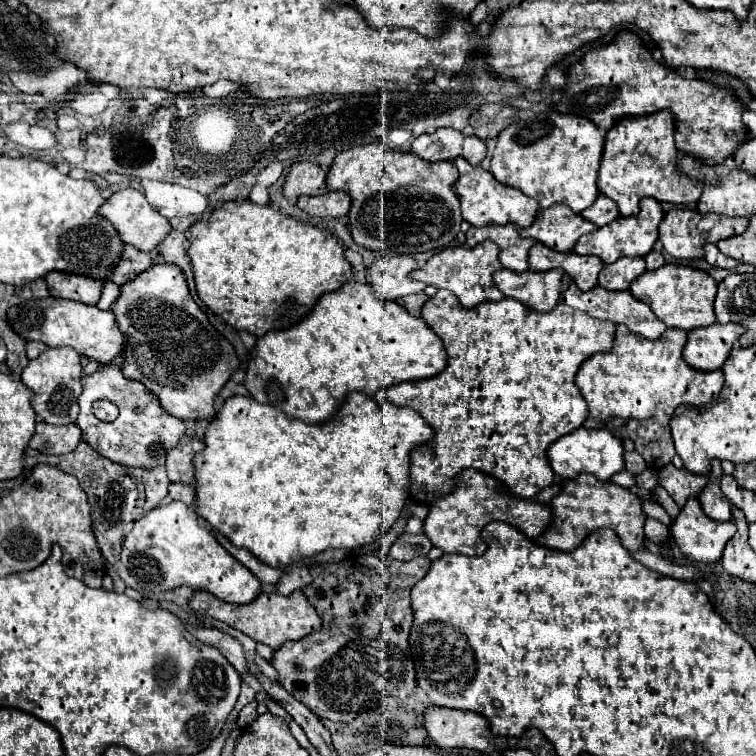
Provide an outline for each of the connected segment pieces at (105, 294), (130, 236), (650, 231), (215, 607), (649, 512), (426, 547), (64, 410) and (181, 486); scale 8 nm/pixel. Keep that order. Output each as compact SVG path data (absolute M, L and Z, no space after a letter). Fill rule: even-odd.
M106 281L104 291L102 291L102 297L98 301L98 307L100 309L110 309L110 305L118 299L118 293L120 293L120 287L116 283L112 283L112 281Z
M122 189L122 191L116 191L110 199L104 201L104 205L100 207L98 211L104 219L108 219L116 233L120 235L120 239L128 245L134 245L136 249L140 251L152 251L154 247L160 245L160 241L168 235L170 231L170 223L166 217L162 217L160 213L156 213L156 209L152 209L146 201L146 197L138 191L138 189Z
M644 197L644 201L640 201L640 211L636 215L630 217L618 217L616 221L598 227L594 233L582 235L574 247L576 253L580 255L596 255L600 257L604 263L614 263L620 257L644 257L648 255L648 251L654 249L654 243L658 239L658 225L664 217L664 211L660 207L660 203L652 197Z
M194 591L188 605L198 615L218 619L218 621L246 633L254 641L270 645L272 649L278 649L284 641L296 641L296 639L306 637L312 631L320 629L320 617L312 609L312 605L306 601L302 591L294 591L288 597L278 595L278 593L260 593L260 597L256 597L256 601L250 601L246 605L232 605L232 603L220 601L218 597L212 597L208 591Z
M645 500L643 501L643 511L648 517L652 517L664 525L671 524L671 517L665 511L665 509L657 503L650 503L653 501ZM649 502L649 503L648 503Z
M402 533L392 545L390 545L390 557L396 561L410 561L414 557L420 555L428 555L428 551L432 549L432 543L428 541L428 537L420 535L410 535L410 533Z
M56 347L42 351L22 371L22 383L34 393L32 407L36 415L50 425L70 425L78 417L78 397L82 393L80 355L72 347Z
M170 483L168 487L168 493L174 501L182 501L186 505L194 505L196 501L196 491L192 485L186 485L186 483Z

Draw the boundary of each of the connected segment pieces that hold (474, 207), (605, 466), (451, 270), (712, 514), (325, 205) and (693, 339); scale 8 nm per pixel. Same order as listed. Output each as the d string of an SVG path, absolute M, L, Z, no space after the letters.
M458 157L454 165L460 171L460 177L454 185L460 203L462 203L462 217L474 225L474 227L484 227L484 225L506 225L506 223L516 223L520 227L530 227L536 219L538 207L536 201L532 201L528 195L524 195L520 189L512 189L508 185L498 183L490 171L482 167L472 167L466 159Z
M578 427L576 431L556 439L546 451L550 467L554 469L556 475L568 479L576 477L578 473L592 473L600 481L610 481L614 473L620 473L624 469L622 455L624 455L622 441L616 435L606 433L604 429L584 429L584 427Z
M482 241L480 245L468 249L468 247L446 247L438 253L434 253L424 267L416 269L416 273L412 273L412 279L422 281L426 285L434 285L436 289L448 289L452 291L460 303L466 309L472 309L484 301L500 301L504 295L496 289L492 275L494 271L502 269L500 261L498 261L498 253L500 249L496 249L496 243L492 241Z
M712 461L712 471L708 475L708 485L704 487L704 493L700 493L698 501L700 501L704 513L710 519L728 521L730 519L730 501L720 491L720 479L722 479L720 461Z
M344 191L324 193L324 195L316 195L316 197L300 197L298 207L312 217L322 217L322 219L344 217L350 209L350 197Z
M720 325L698 327L688 331L688 341L684 347L684 361L696 371L714 371L724 365L730 355L734 341L744 333L742 325Z

